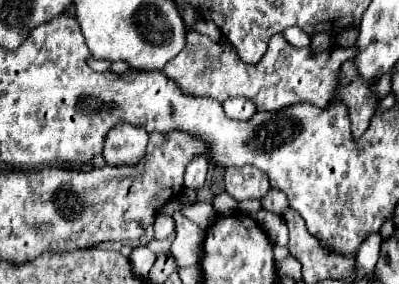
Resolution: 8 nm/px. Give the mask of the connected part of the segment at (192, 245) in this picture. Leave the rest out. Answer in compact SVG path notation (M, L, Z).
M175 213L173 219L177 223L177 235L171 245L171 251L179 261L179 267L198 264L201 259L205 231L193 221L185 219L181 213Z

